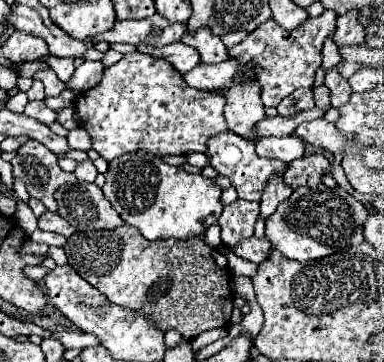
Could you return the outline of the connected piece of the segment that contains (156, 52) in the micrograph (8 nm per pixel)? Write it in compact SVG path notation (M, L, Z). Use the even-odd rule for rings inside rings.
M174 42L162 48L150 48L150 46L138 46L138 52L144 54L152 54L156 58L164 58L166 62L170 62L180 74L190 72L194 66L200 64L198 60L198 52L192 46L186 46L182 42Z

